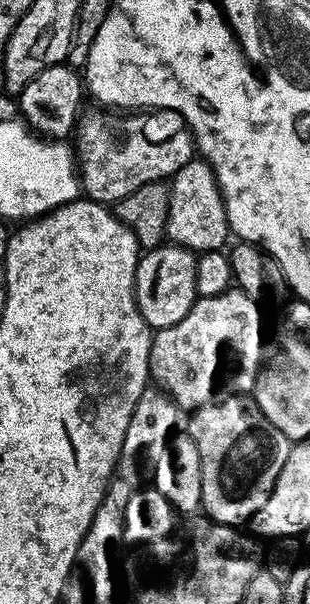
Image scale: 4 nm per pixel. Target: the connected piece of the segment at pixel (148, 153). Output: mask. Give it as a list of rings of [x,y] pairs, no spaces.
[[[106,108],[81,111],[76,123],[76,169],[80,175],[80,186],[85,197],[92,202],[113,204],[119,202],[128,192],[136,192],[136,188],[144,188],[144,184],[152,184],[173,178],[184,164],[188,164],[196,156],[196,143],[190,126],[184,116],[175,110],[152,110],[149,112],[111,112]]]

